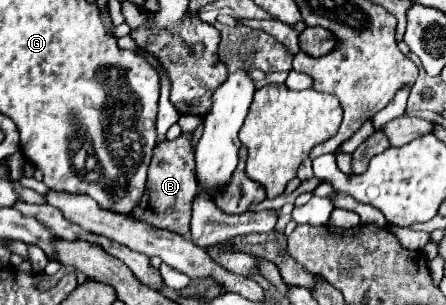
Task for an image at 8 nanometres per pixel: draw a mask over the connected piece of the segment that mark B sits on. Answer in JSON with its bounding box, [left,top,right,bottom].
[128,134,196,236]

